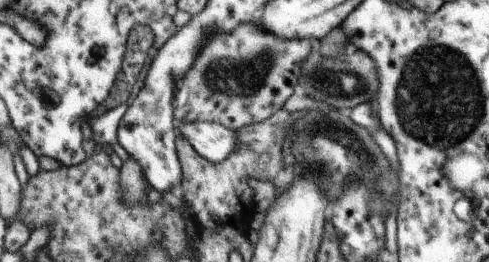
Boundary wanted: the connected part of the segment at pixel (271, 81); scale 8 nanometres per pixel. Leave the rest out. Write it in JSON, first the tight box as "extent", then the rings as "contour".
{"extent":[174,19,311,131],"contour":[[[257,19],[241,24],[232,34],[214,34],[202,48],[196,64],[181,82],[178,83],[174,99],[176,123],[215,122],[240,131],[249,124],[265,121],[282,110],[287,99],[295,93],[295,85],[300,83],[301,70],[311,55],[309,39],[282,40],[260,27]]]}

